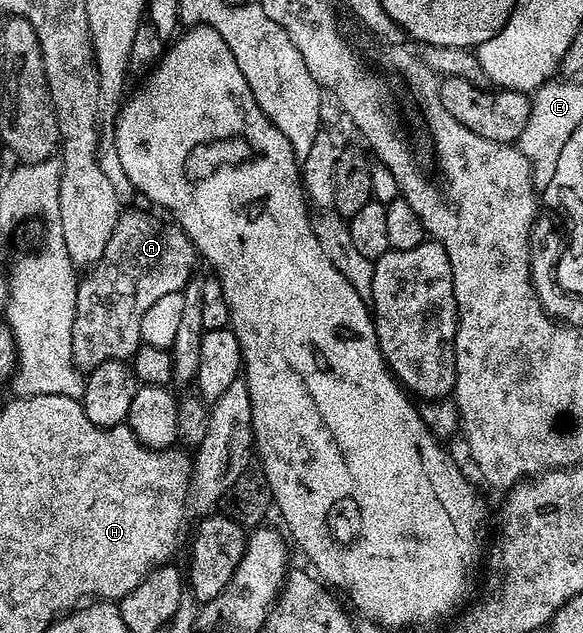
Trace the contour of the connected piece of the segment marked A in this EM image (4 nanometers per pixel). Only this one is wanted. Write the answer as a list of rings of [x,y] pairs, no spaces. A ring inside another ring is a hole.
[[[133,210],[122,211],[107,250],[77,285],[71,350],[74,362],[82,370],[91,370],[108,360],[132,358],[143,343],[143,314],[159,298],[182,291],[194,275],[193,263],[199,260],[196,248],[176,223],[164,224],[149,212],[129,211]]]

